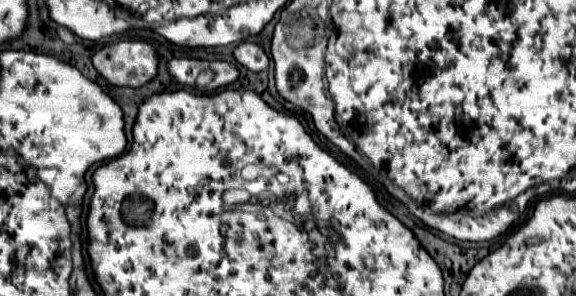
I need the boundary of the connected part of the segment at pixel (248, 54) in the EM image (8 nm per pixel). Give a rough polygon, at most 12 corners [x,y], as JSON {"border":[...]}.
{"border":[[255,42],[235,48],[237,62],[251,72],[269,66],[267,52]]}

